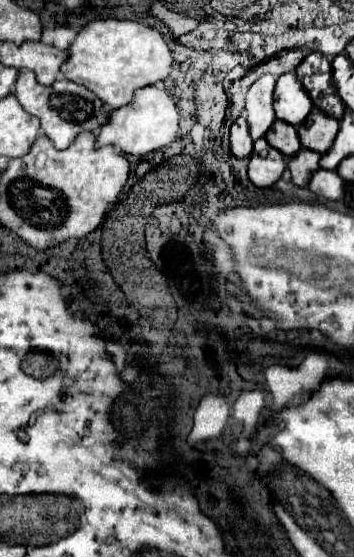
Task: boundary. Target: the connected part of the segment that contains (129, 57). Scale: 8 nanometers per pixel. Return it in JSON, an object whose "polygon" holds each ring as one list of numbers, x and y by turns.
{"polygon":[[94,20,86,24,70,46,70,58,62,64,62,74,72,82,82,82,94,90,110,108,132,102,134,92,170,76,174,66,172,52,156,28,132,20]]}

